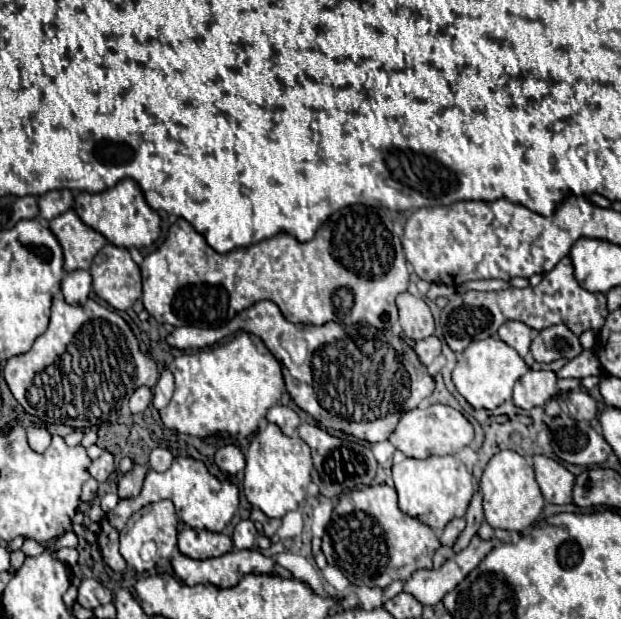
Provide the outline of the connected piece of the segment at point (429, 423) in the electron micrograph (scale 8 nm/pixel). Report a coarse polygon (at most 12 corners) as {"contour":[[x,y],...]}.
{"contour":[[460,411],[402,415],[388,441],[406,457],[454,455],[474,439]]}

